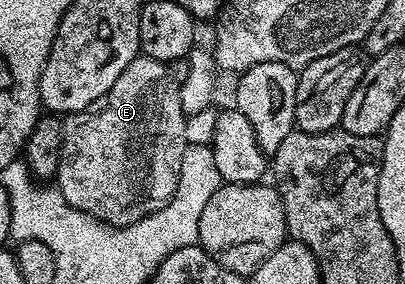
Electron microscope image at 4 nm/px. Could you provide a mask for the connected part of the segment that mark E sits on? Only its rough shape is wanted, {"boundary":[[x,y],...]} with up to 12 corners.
{"boundary":[[136,55],[62,120],[57,186],[110,227],[173,197],[180,84]]}

